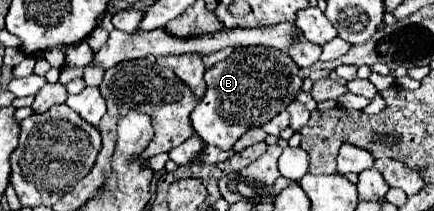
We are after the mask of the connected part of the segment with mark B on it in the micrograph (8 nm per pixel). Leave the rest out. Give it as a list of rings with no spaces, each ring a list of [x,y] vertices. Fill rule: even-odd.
[[[241,46],[223,62],[217,62],[205,72],[207,92],[191,112],[195,132],[205,144],[221,150],[231,150],[233,144],[251,128],[263,126],[285,110],[301,88],[299,66],[287,52],[267,46]]]

